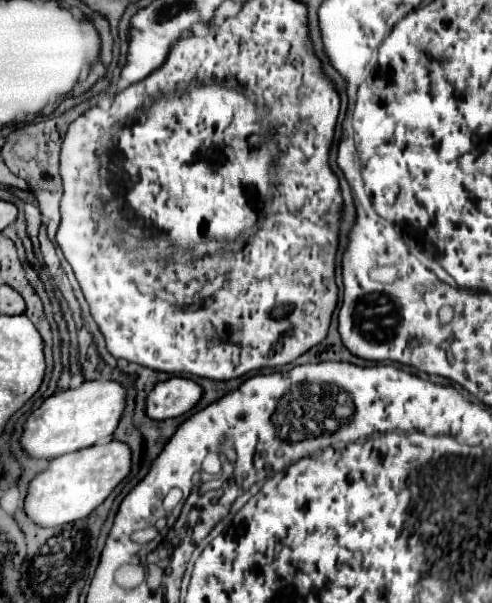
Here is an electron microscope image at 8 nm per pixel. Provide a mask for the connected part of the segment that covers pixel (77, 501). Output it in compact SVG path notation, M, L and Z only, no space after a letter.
M110 441L104 445L86 447L82 451L74 451L62 455L30 483L30 491L26 497L26 515L40 527L56 527L76 519L88 517L104 499L130 475L132 467L132 451L122 441Z

